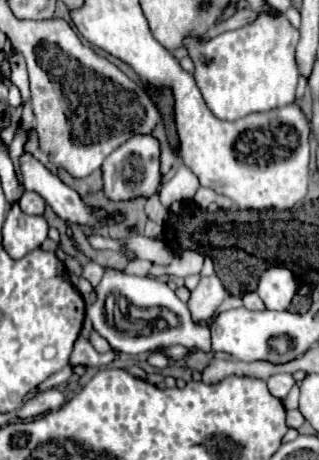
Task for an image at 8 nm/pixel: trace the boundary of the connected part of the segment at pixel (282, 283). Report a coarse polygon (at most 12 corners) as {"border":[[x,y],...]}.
{"border":[[283,266],[267,268],[257,294],[267,310],[287,310],[297,282]]}

